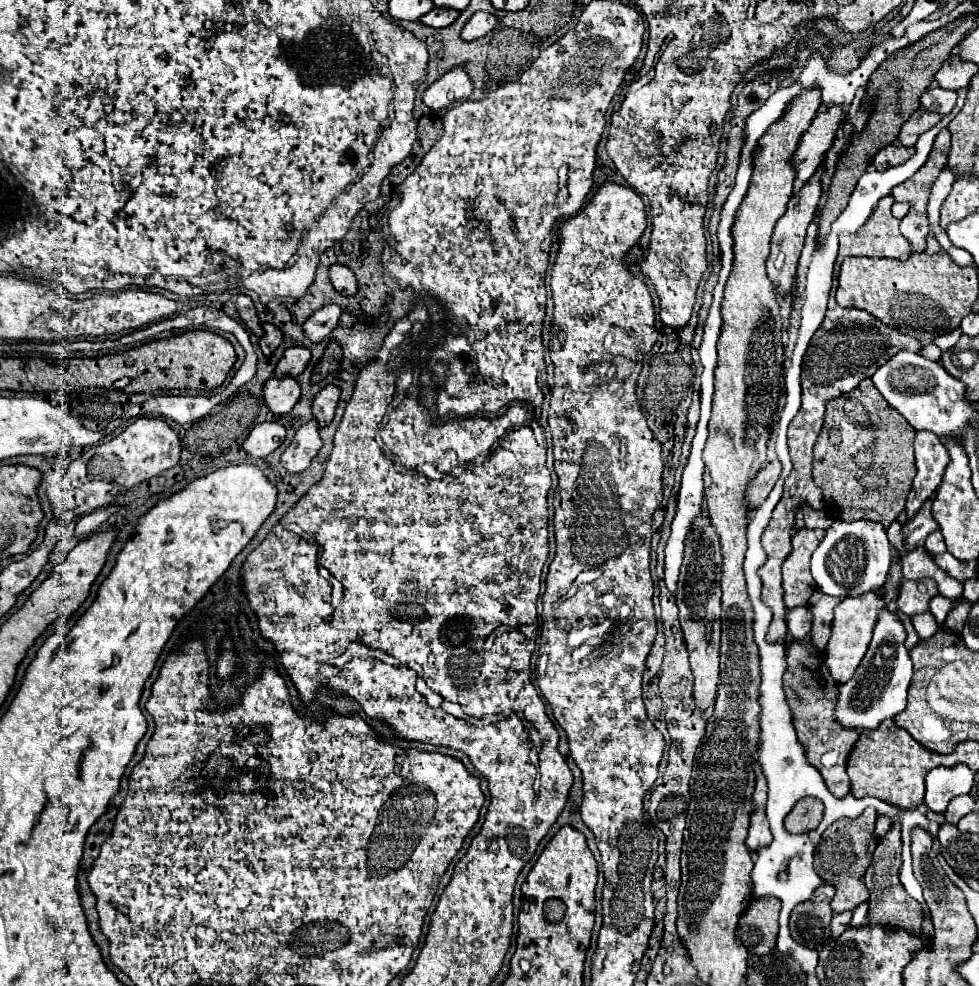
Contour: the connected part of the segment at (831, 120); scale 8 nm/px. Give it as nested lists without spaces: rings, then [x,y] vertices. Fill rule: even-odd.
[[[833,105],[821,111],[811,121],[809,129],[803,133],[799,141],[799,149],[795,149],[795,157],[791,157],[791,167],[795,169],[797,179],[809,181],[809,177],[815,173],[817,165],[823,161],[825,153],[831,149],[831,143],[841,119],[843,119],[843,109]]]

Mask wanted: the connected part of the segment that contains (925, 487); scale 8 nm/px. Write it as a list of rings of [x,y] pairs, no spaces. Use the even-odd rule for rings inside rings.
[[[919,431],[915,437],[915,461],[917,475],[913,479],[913,487],[905,505],[907,517],[913,517],[919,511],[921,503],[933,495],[949,463],[949,455],[939,437],[931,435],[929,431]]]

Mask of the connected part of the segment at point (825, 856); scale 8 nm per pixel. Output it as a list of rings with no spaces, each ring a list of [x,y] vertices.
[[[871,807],[867,811],[863,811],[857,819],[839,819],[821,835],[821,841],[815,849],[817,875],[821,875],[821,879],[825,883],[831,883],[837,891],[831,901],[831,909],[835,913],[853,911],[855,907],[859,907],[861,903],[865,903],[869,899],[869,891],[863,883],[863,873],[867,871],[875,845],[877,845],[875,837],[873,837],[875,819],[877,819],[877,813]]]

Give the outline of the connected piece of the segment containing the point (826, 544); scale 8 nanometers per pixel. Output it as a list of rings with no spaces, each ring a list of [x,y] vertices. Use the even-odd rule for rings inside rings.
[[[835,520],[825,531],[823,541],[813,553],[811,573],[819,591],[835,597],[857,597],[867,591],[879,591],[887,579],[893,549],[887,541],[885,527],[877,521]]]

